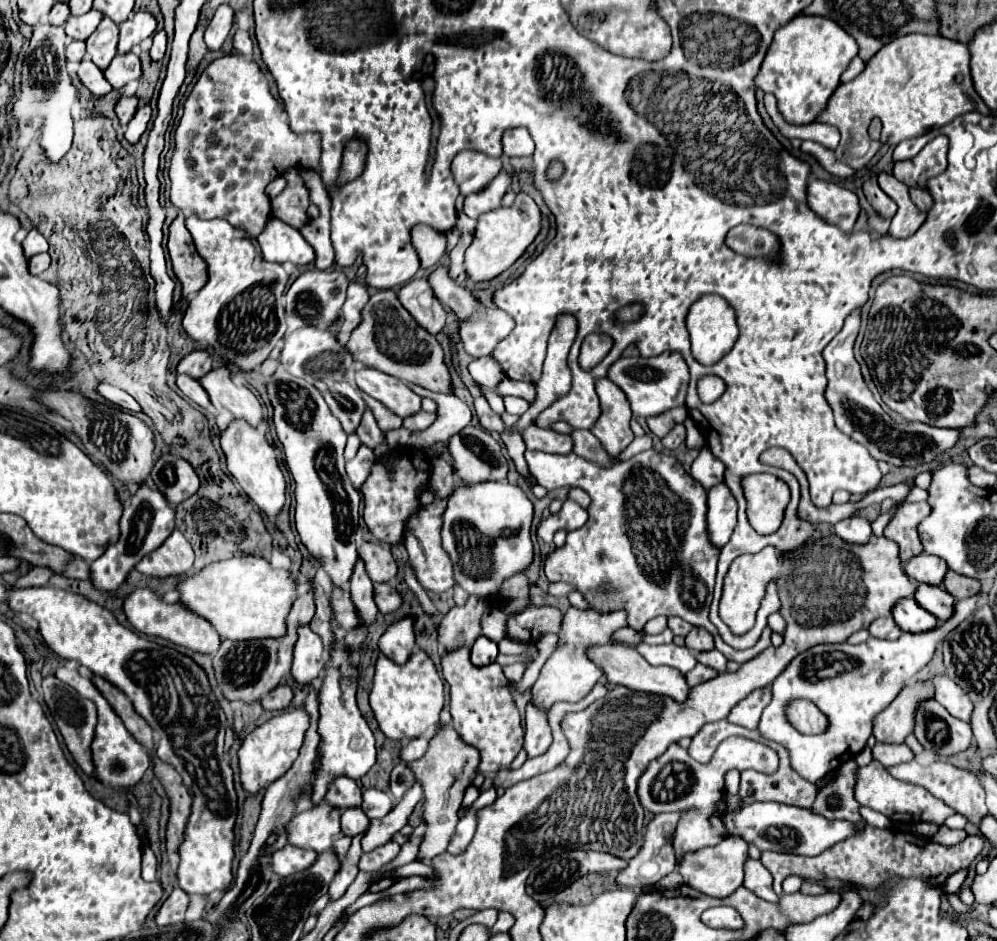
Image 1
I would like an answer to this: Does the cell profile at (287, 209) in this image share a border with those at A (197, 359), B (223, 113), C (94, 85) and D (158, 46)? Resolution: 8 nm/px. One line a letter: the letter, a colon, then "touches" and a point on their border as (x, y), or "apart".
A: apart
B: touches (290, 168)
C: apart
D: apart

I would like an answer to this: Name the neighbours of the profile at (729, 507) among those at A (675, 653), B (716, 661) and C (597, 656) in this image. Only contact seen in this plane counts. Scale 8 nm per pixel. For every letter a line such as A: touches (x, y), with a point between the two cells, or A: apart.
A: apart
B: apart
C: apart

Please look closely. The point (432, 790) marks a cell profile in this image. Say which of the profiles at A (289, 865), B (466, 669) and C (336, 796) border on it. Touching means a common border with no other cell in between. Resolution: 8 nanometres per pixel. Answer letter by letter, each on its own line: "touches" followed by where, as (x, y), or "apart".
A: apart
B: touches (469, 744)
C: apart

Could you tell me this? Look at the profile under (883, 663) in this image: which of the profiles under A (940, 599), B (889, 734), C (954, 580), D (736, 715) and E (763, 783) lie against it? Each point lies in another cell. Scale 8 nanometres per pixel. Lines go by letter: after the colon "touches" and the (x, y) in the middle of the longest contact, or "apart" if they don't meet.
A: touches (951, 613)
B: touches (886, 707)
C: touches (966, 597)
D: touches (765, 707)
E: touches (790, 762)

